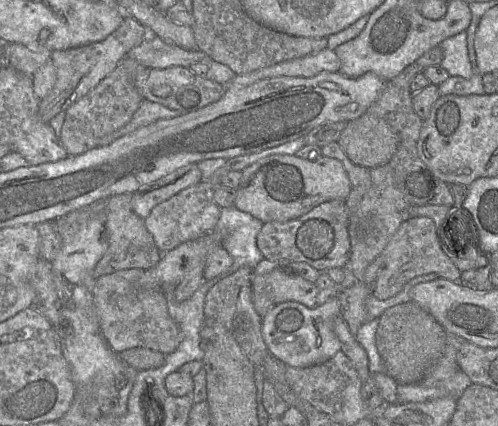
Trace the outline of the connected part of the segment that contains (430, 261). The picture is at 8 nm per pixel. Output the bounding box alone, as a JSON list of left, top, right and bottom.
[373,217,461,300]

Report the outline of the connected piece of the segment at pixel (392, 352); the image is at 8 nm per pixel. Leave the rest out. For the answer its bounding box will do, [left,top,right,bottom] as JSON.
[375,300,445,384]

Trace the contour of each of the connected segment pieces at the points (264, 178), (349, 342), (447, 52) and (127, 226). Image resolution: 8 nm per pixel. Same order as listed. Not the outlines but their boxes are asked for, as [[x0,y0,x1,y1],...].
[[234,155,351,223],[334,316,371,381],[438,31,474,79],[94,194,162,278]]

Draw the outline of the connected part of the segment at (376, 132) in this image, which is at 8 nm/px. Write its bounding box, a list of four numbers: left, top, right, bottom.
[337,112,399,169]

